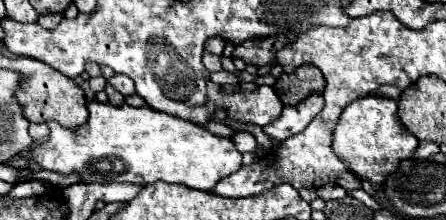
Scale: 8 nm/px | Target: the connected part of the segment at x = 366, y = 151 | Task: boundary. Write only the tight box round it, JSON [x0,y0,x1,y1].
[334,94,418,186]

